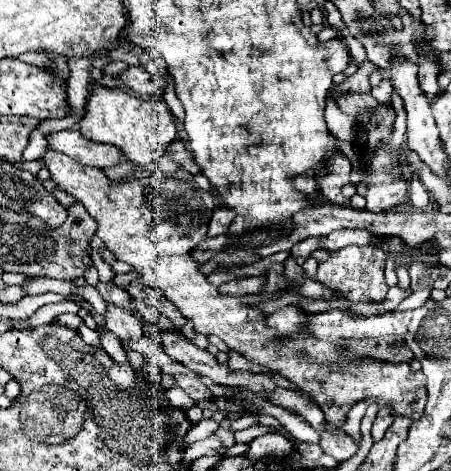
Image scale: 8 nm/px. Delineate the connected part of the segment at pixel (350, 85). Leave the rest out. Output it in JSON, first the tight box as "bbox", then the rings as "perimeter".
{"bbox":[336,61,378,99],"perimeter":[[[370,61],[362,63],[358,67],[358,71],[350,77],[346,77],[346,81],[342,85],[338,85],[338,93],[336,93],[336,99],[340,99],[344,93],[370,93],[370,83],[368,83],[368,75],[378,71],[376,65],[372,65]]]}

